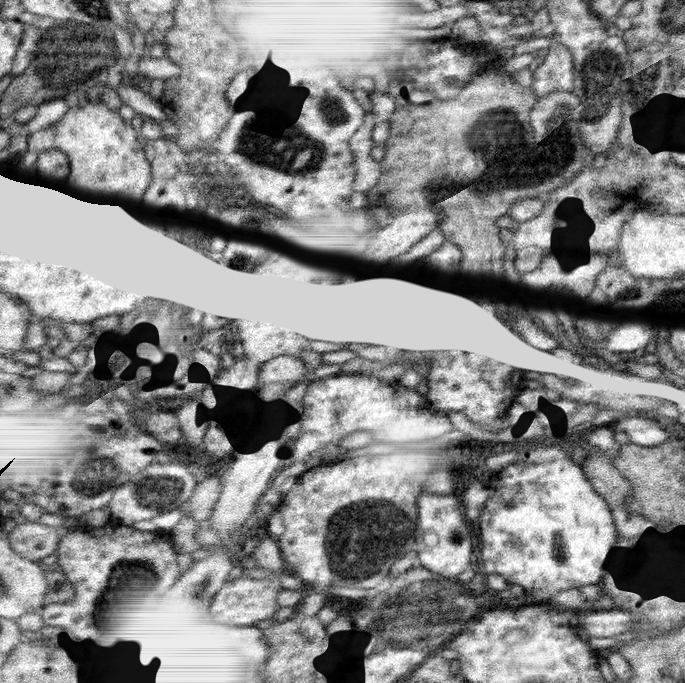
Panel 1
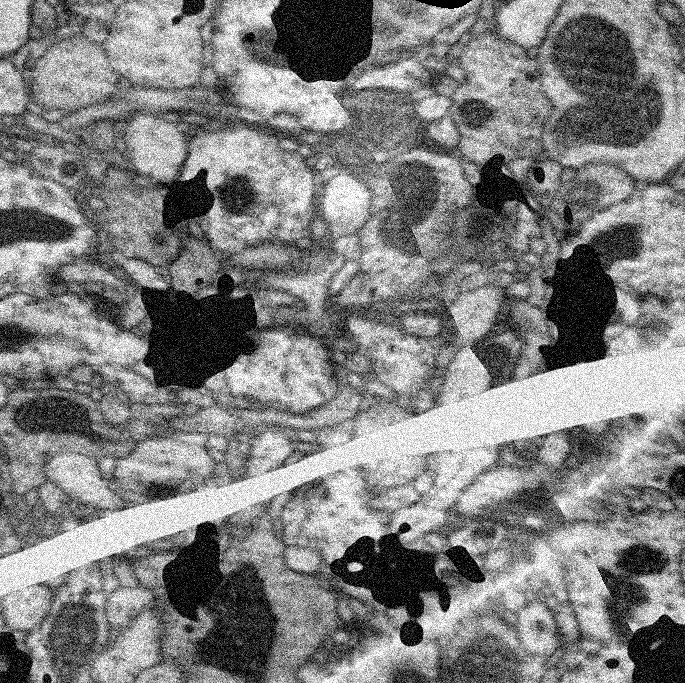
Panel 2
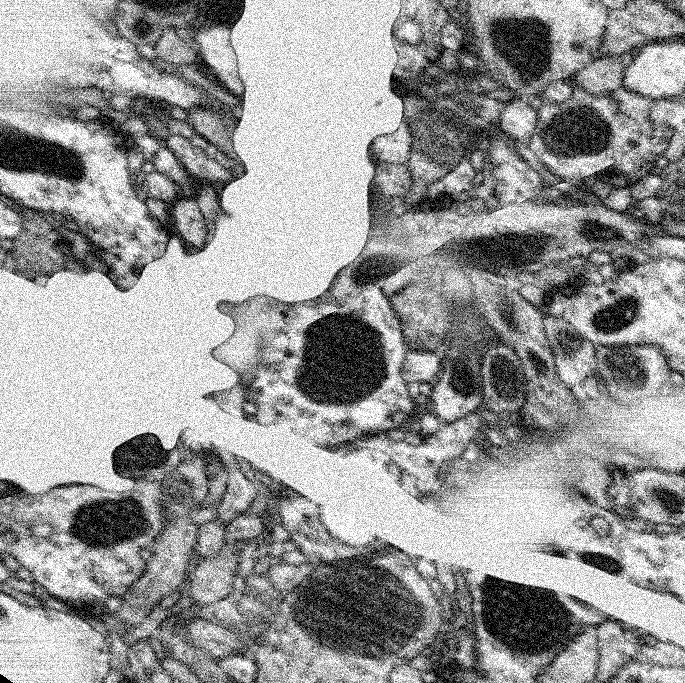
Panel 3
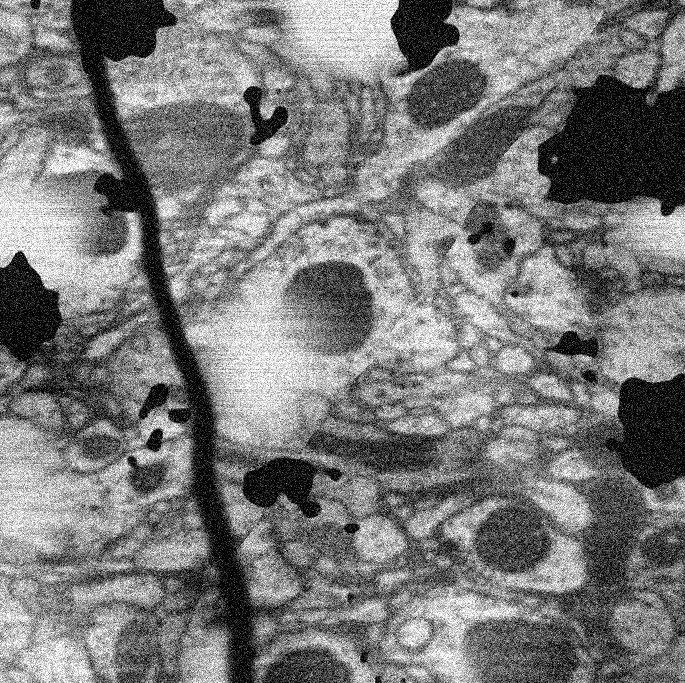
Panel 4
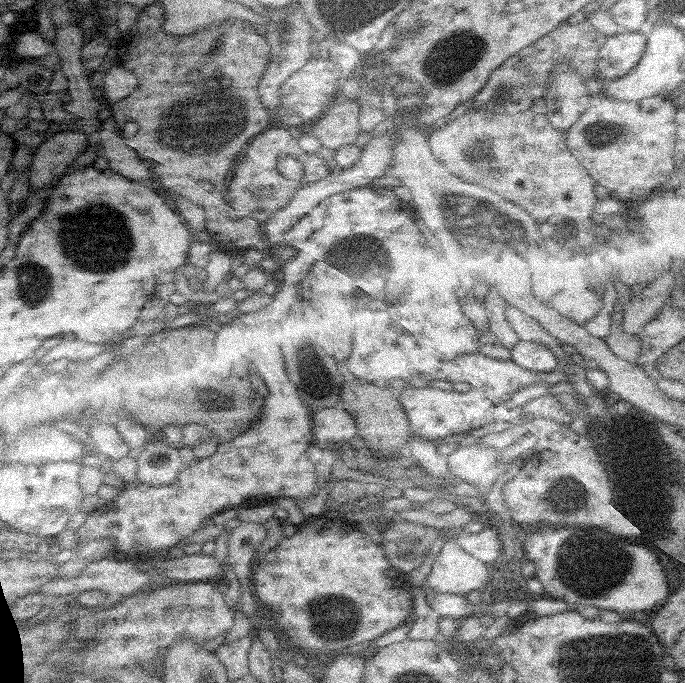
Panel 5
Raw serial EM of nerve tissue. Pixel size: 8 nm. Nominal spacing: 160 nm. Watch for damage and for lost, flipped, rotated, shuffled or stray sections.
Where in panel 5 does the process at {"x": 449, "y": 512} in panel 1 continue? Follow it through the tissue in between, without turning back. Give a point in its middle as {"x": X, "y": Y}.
{"x": 455, "y": 571}

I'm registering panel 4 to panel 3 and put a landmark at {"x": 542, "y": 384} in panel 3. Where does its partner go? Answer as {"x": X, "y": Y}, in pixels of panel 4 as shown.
{"x": 174, "y": 381}

